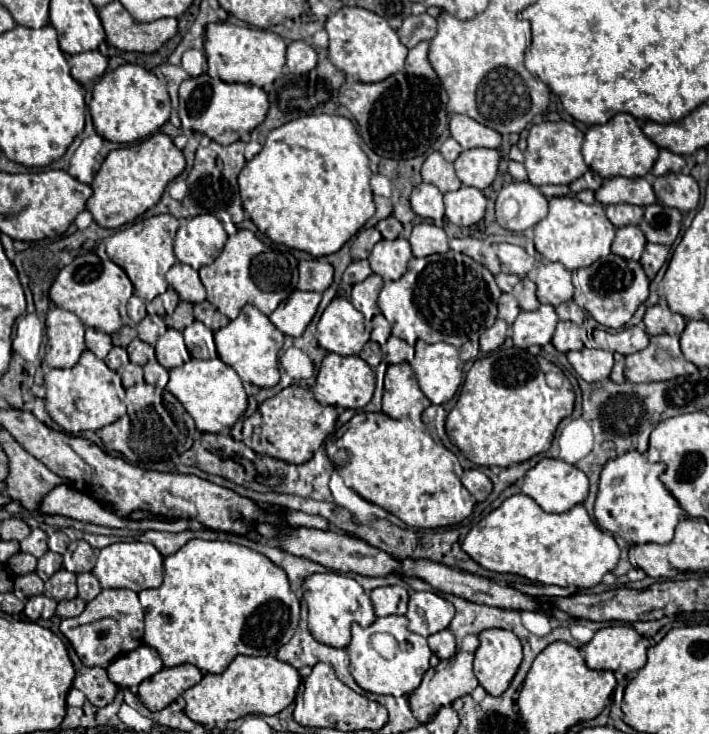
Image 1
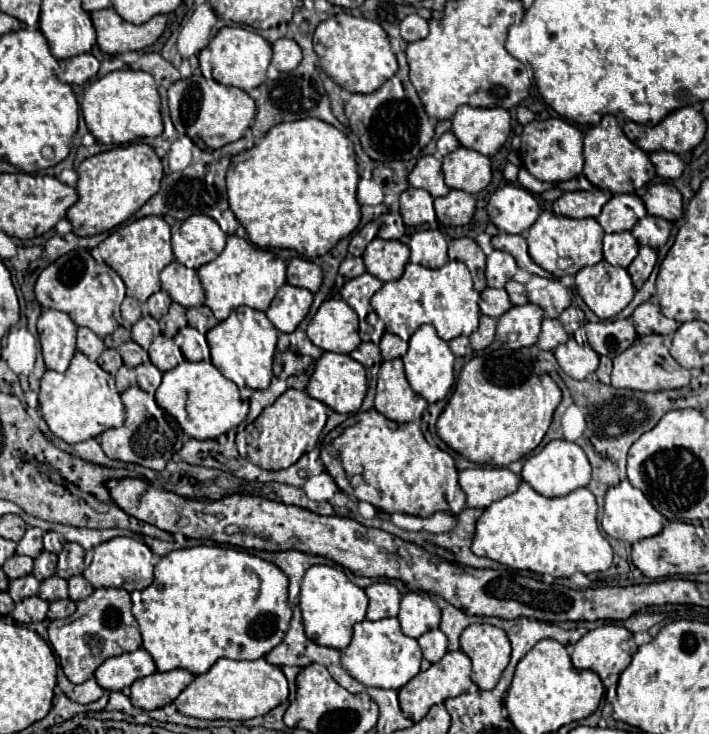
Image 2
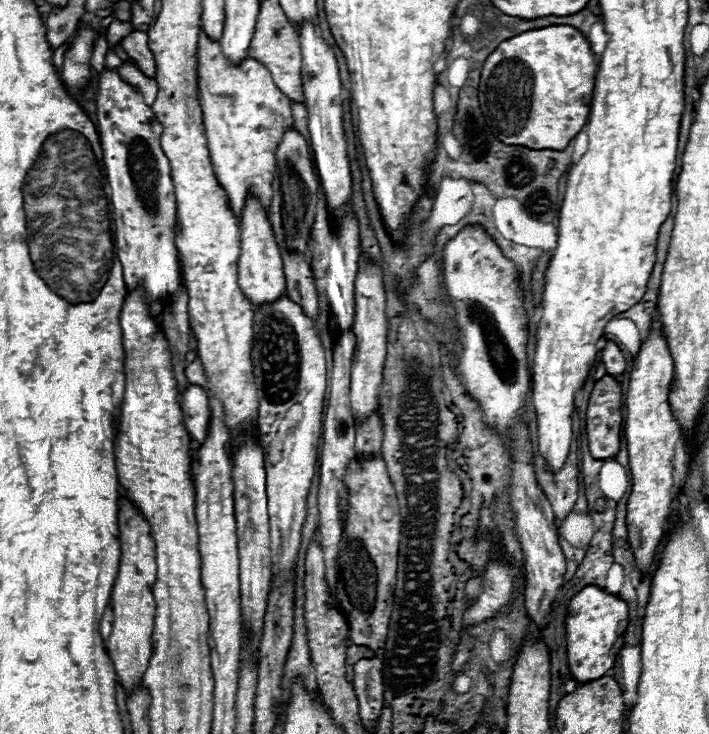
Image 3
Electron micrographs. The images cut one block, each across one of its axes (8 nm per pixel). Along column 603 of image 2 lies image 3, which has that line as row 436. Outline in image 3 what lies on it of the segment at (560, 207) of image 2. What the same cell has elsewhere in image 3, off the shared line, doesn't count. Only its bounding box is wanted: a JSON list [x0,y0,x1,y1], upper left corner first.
[180,384,212,444]

